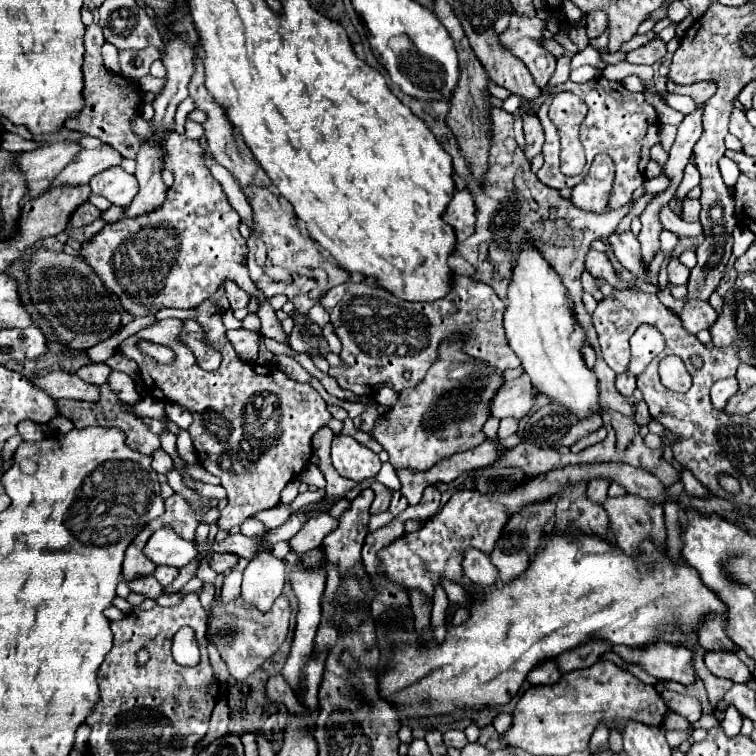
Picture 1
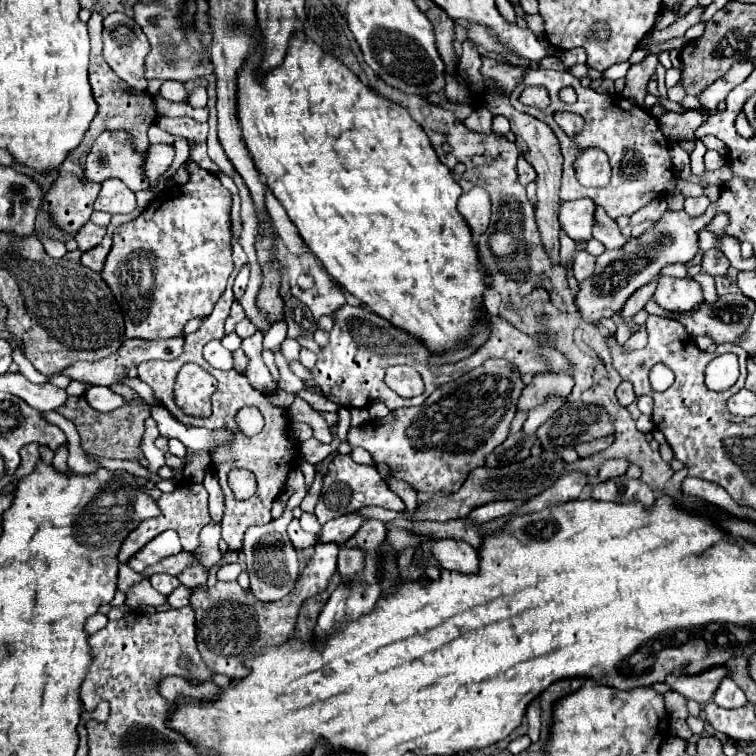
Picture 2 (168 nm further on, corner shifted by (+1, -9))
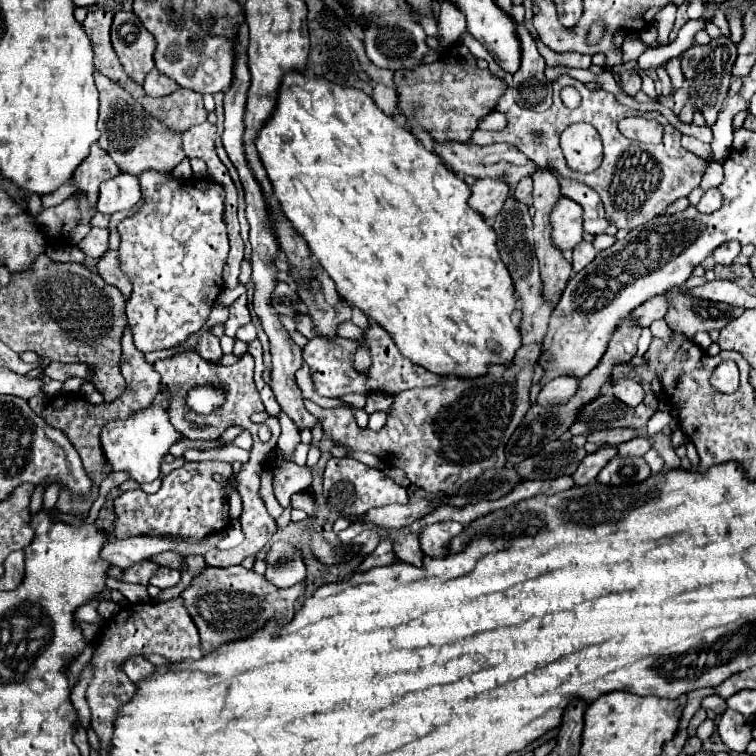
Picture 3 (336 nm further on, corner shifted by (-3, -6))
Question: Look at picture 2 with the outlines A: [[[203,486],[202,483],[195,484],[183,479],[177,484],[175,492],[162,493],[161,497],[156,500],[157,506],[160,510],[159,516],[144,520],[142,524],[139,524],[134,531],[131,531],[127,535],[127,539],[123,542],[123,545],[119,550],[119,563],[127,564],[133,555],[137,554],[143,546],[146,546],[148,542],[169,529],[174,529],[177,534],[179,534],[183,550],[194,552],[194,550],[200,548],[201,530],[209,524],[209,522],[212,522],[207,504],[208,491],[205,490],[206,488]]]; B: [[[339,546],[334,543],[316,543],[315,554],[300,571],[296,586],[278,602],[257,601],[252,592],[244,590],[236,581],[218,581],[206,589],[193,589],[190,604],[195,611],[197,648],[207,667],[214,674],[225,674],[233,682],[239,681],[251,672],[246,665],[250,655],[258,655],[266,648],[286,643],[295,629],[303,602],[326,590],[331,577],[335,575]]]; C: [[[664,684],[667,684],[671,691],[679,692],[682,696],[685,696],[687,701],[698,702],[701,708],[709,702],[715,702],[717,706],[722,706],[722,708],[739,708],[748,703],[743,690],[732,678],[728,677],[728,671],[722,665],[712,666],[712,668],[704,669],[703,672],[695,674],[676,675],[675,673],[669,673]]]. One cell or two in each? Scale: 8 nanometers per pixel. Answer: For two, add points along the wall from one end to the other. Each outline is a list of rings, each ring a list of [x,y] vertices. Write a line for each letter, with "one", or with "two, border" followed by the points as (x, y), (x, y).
A: one
B: one
C: two, border (727, 677), (725, 676), (718, 683), (712, 694), (712, 701)

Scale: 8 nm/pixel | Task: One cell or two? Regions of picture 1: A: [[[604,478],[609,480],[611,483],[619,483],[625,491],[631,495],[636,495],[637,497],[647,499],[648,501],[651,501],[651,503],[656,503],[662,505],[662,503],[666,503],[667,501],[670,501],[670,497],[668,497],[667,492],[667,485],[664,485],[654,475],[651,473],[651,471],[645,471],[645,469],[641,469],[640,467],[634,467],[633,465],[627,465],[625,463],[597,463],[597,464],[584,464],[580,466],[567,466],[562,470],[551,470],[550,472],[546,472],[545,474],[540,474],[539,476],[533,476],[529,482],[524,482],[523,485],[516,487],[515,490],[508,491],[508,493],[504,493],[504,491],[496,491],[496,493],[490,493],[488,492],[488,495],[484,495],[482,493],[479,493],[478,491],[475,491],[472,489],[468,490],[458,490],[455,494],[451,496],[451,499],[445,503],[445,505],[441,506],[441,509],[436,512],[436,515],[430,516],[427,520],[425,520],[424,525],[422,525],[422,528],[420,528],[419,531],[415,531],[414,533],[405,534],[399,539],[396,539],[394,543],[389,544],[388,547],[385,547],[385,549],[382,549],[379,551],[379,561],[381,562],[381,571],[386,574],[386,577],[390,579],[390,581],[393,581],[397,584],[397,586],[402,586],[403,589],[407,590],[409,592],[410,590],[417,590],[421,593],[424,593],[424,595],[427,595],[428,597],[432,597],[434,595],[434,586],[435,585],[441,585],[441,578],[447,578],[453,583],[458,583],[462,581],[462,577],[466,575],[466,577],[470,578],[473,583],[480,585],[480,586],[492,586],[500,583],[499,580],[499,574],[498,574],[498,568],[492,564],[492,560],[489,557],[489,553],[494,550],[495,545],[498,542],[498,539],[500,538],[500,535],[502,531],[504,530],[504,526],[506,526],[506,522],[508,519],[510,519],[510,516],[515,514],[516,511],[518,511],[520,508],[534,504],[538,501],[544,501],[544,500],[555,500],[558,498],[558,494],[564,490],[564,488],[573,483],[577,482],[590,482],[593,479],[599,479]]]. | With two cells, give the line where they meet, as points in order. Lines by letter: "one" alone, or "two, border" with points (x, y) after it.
A: two, border (488, 554), (478, 548), (471, 547), (462, 558), (461, 566), (464, 575)

